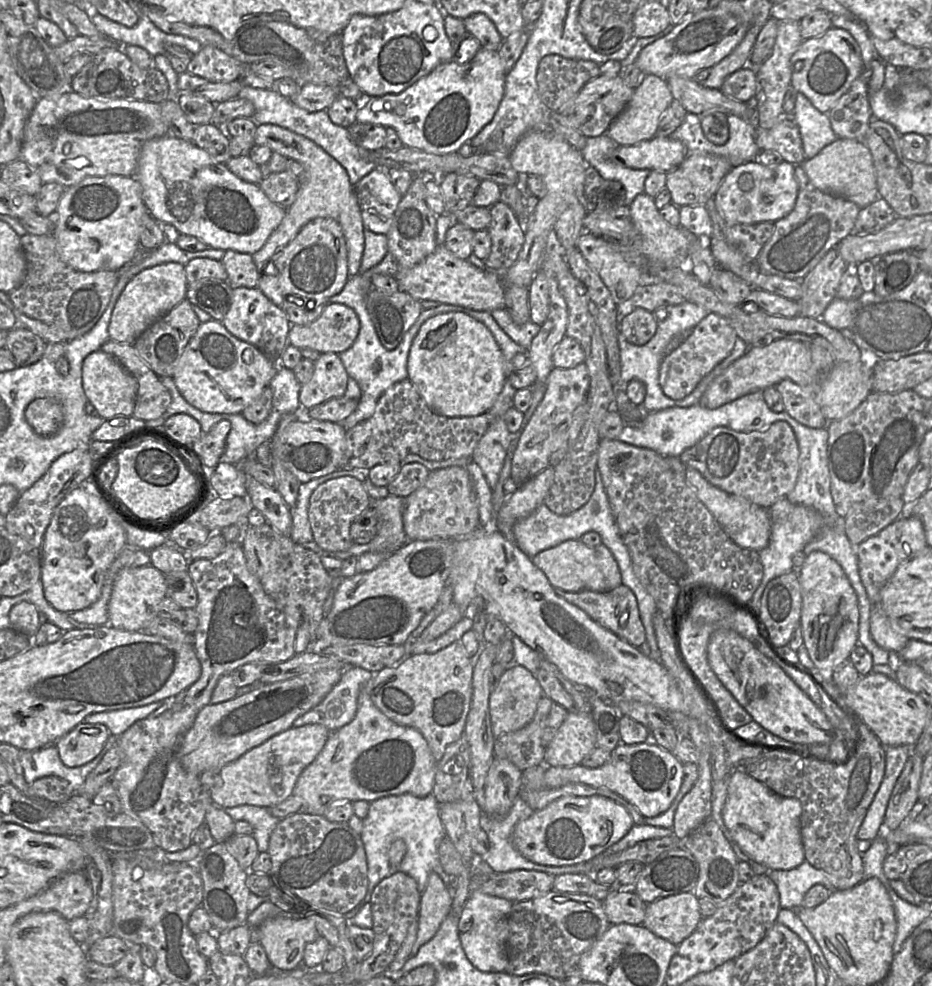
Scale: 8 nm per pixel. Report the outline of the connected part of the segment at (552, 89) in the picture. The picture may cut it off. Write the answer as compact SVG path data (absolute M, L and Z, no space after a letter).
M545 56L536 75L539 97L550 110L561 113L572 106L586 83L600 75L600 66L593 61Z

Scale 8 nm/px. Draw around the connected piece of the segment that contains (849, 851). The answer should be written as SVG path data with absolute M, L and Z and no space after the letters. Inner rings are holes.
M848 711L848 713L850 715L853 716L853 718L855 719L855 722L857 724L857 730L858 730L858 746L857 746L857 749L855 751L854 754L852 754L852 756L850 756L850 758L845 762L845 763L841 763L841 764L836 764L836 763L829 763L829 762L821 762L821 761L818 761L818 760L814 760L814 759L810 759L810 758L806 758L806 757L803 757L803 756L800 756L800 755L796 755L796 754L791 754L791 753L787 753L787 752L782 752L782 751L768 751L768 750L762 750L762 753L751 759L751 763L749 763L748 765L746 765L744 767L744 771L749 774L752 778L756 779L757 781L761 782L762 784L764 784L768 789L770 789L773 793L776 793L780 796L783 796L783 797L793 797L793 798L797 798L801 804L802 804L802 814L801 814L801 817L800 817L800 823L801 823L801 837L802 837L802 842L803 842L803 847L804 847L804 852L805 852L805 861L807 861L808 863L810 863L812 866L814 866L816 869L819 869L819 870L822 870L824 871L828 876L829 878L831 879L832 881L832 889L833 890L847 890L847 889L850 889L850 888L853 888L854 886L858 885L859 883L861 883L863 881L863 878L864 878L864 865L863 865L863 862L862 862L862 858L861 858L861 855L857 849L857 840L858 840L858 837L857 837L857 832L867 814L867 811L869 809L869 806L871 805L871 802L873 801L873 798L875 796L875 794L877 793L881 783L882 783L882 780L883 780L883 777L884 777L884 773L885 773L885 755L886 755L886 750L881 743L880 741L878 740L878 738L875 736L875 734L870 730L870 728L861 720L858 719L857 716L854 716L851 712Z

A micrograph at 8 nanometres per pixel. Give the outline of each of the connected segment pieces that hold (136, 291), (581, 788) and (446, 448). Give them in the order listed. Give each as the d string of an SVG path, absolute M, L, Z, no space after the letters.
M168 262L142 270L126 285L112 311L108 327L109 339L133 344L156 320L167 314L186 297L185 266Z
M541 764L522 771L522 787L519 797L534 811L541 810L551 802L565 796L588 797L598 795L622 805L630 814L635 825L645 824L645 818L632 804L607 788L595 788L575 783L568 783L553 789L544 787L543 777L546 769L546 764Z
M407 378L393 384L381 395L369 419L346 431L347 463L342 469L370 469L385 463L398 463L402 466L403 459L410 454L431 461L471 458L491 422L492 416L488 412L464 417L447 417L434 413Z

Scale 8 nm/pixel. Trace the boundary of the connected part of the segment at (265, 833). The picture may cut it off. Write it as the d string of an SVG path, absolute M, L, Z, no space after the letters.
M255 805L223 809L234 821L247 821L253 827L252 836L256 840L259 852L267 852L270 835L280 819L273 816L268 808Z

